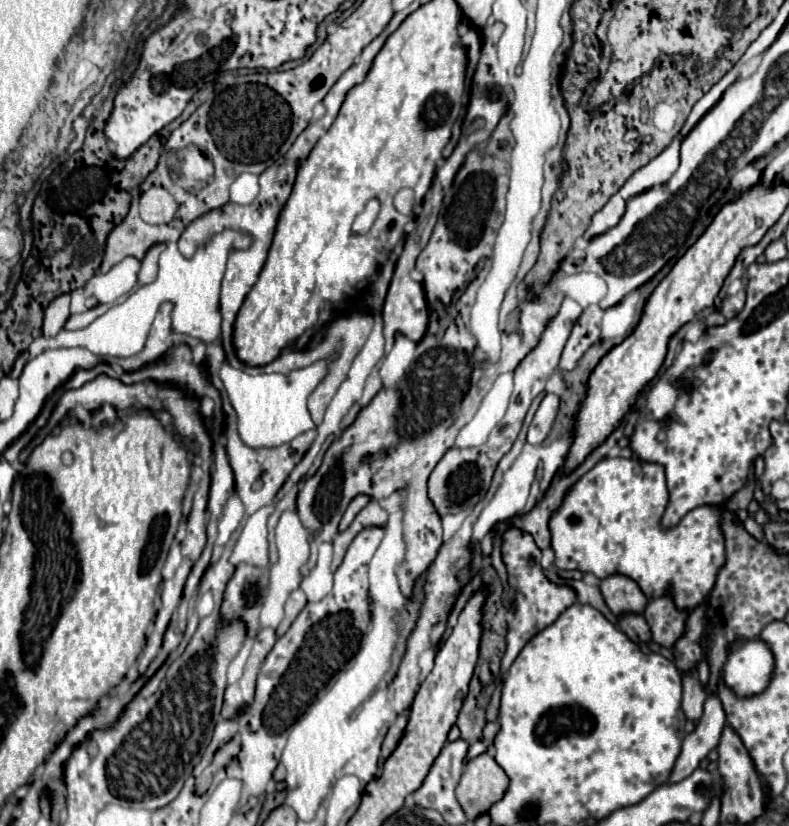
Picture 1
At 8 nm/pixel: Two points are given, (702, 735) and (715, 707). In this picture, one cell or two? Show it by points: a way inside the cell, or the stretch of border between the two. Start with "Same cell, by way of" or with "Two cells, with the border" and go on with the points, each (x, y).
Same cell, by way of (711, 723)

